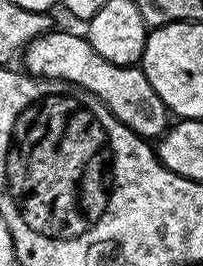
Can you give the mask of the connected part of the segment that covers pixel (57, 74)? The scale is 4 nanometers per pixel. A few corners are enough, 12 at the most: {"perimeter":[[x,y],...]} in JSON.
{"perimeter":[[52,30],[26,72],[93,93],[133,133],[160,138],[169,108],[140,66]]}

